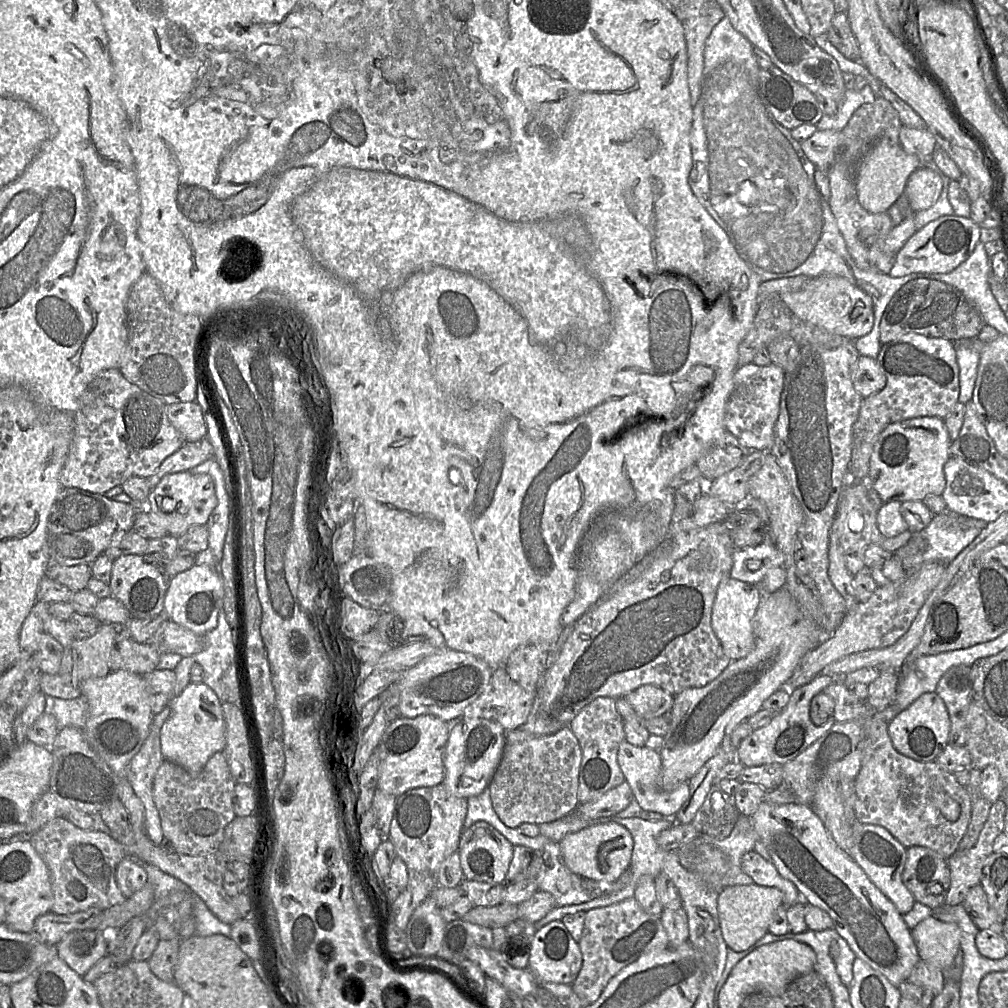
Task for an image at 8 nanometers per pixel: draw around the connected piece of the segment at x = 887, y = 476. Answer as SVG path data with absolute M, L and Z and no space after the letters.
M919 417L891 423L874 444L868 483L884 503L923 502L926 497L940 496L946 485L944 465L951 457L951 443L944 421L938 417Z

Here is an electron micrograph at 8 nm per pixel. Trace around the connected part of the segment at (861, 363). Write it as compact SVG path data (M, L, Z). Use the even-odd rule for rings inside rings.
M861 356L851 372L854 389L863 397L869 397L884 389L886 377L877 360Z

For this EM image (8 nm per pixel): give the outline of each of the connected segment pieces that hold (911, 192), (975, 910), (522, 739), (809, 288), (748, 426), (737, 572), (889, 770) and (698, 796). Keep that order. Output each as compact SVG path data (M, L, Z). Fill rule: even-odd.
M921 166L910 174L904 189L913 212L932 207L938 200L941 191L940 176L926 166Z
M980 883L967 893L963 905L979 930L991 930L1002 934L1004 922L989 904L987 895Z
M569 727L547 736L533 735L521 728L505 733L501 760L488 784L494 811L509 828L523 823L540 825L559 820L575 811L579 805L578 784L582 751L579 742Z
M840 276L811 277L800 289L780 294L780 296L798 318L851 340L867 335L874 325L871 297Z
M773 362L767 366L740 365L734 374L733 390L725 411L725 428L743 446L770 451L775 441L775 424L780 411L784 370Z
M769 536L759 545L735 548L732 559L730 576L751 585L758 585L771 568L784 563L782 552Z
M836 678L821 693L832 699L834 704L832 712L836 723L857 722L864 731L862 760L859 773L854 781L854 810L857 822L885 828L906 848L922 846L937 852L945 859L951 857L958 850L971 819L971 801L966 788L958 783L953 773L944 770L936 762L917 761L897 752L888 733L889 722L873 718L873 714L878 711L870 707L867 700L861 701L852 695L842 679ZM942 791L946 791L960 806L960 816L956 821L947 820L932 801L934 793Z
M718 751L689 780L689 796L675 816L677 823L690 824L715 784L719 771L729 763L728 755Z

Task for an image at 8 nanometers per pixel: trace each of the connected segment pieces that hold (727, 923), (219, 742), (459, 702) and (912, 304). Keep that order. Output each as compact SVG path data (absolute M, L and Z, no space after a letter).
M749 884L724 888L718 897L718 915L723 938L728 948L741 952L751 947L755 942L768 933L772 917L780 906L785 905L784 894L775 887Z
M189 683L169 703L170 716L160 732L161 752L165 760L183 767L193 777L202 771L207 761L226 745L226 725L222 703L205 683Z
M436 648L435 652L402 672L399 683L399 709L402 717L415 718L428 714L450 723L460 719L465 709L485 690L493 669L481 658Z
M916 278L902 286L887 306L880 323L880 342L887 344L905 334L915 333L950 341L978 337L985 326L980 312L955 287L944 282Z

